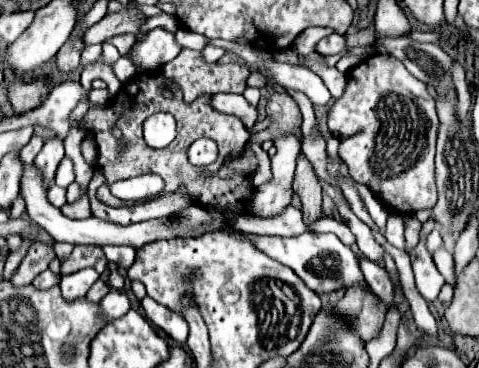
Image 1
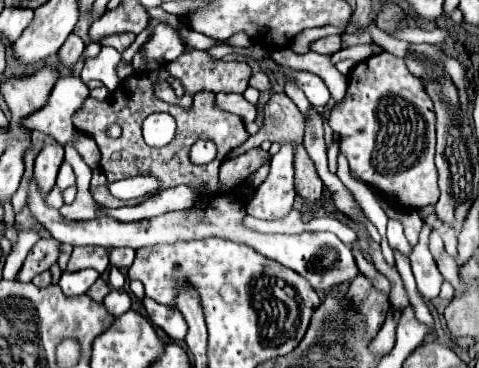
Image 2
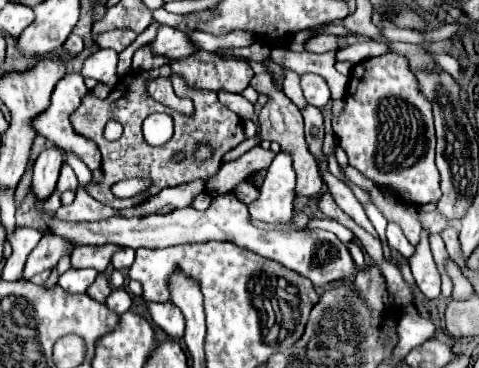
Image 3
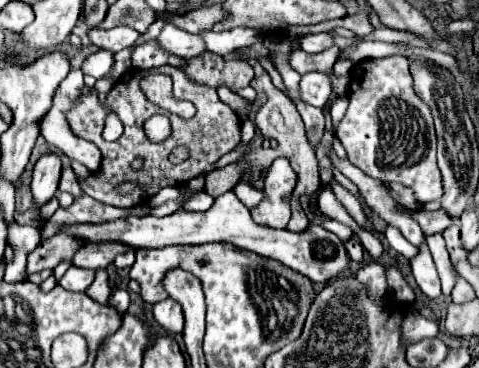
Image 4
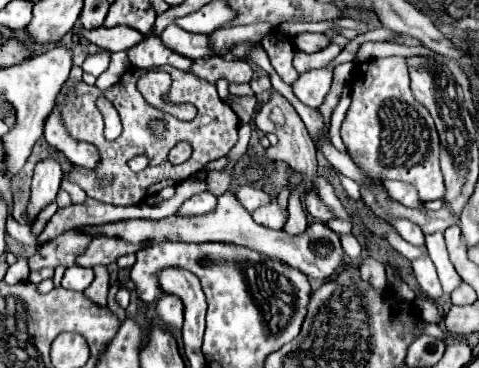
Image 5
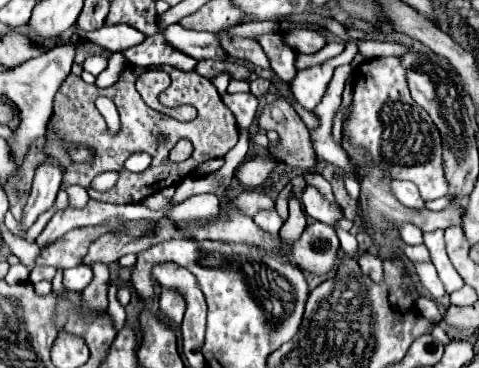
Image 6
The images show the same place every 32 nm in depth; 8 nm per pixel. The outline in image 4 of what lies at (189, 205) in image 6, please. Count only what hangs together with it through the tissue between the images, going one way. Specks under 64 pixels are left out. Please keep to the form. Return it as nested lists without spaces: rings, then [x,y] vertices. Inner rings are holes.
[[[198,192],[190,200],[184,202],[184,210],[186,212],[206,212],[212,208],[212,204],[214,204],[214,196],[210,196],[208,192]]]

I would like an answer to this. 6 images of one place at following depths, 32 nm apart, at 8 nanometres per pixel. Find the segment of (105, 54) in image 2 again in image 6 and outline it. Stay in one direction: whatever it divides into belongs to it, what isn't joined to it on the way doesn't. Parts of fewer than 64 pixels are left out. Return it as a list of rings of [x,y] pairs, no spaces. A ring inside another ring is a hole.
[[[100,54],[100,56],[90,56],[90,58],[86,58],[84,60],[84,70],[86,72],[90,72],[90,74],[94,74],[94,76],[98,76],[106,66],[108,66],[108,58],[104,56],[104,54]]]

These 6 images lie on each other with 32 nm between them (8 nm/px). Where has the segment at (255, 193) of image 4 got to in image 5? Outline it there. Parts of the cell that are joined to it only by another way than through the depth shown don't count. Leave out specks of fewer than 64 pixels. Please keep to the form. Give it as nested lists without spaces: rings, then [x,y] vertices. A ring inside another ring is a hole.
[[[240,186],[236,190],[236,198],[240,200],[240,204],[252,214],[256,208],[270,204],[270,196],[264,190],[258,190],[254,186]]]

